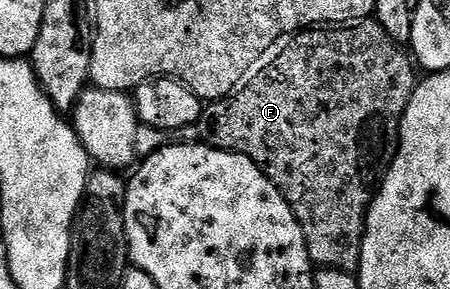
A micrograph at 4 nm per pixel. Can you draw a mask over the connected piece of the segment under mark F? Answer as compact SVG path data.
M372 18L362 19L348 25L318 25L312 29L298 31L296 35L285 35L267 49L260 63L243 77L240 87L227 97L206 102L201 108L201 119L195 128L200 142L206 147L220 151L234 151L246 155L261 172L275 184L281 195L289 202L289 208L295 213L303 229L309 260L318 268L327 271L356 272L361 266L361 238L365 235L365 217L369 213L369 204L395 156L397 141L401 138L401 118L409 104L409 98L417 88L419 75L413 72L415 63L400 46L394 43L385 30Z

